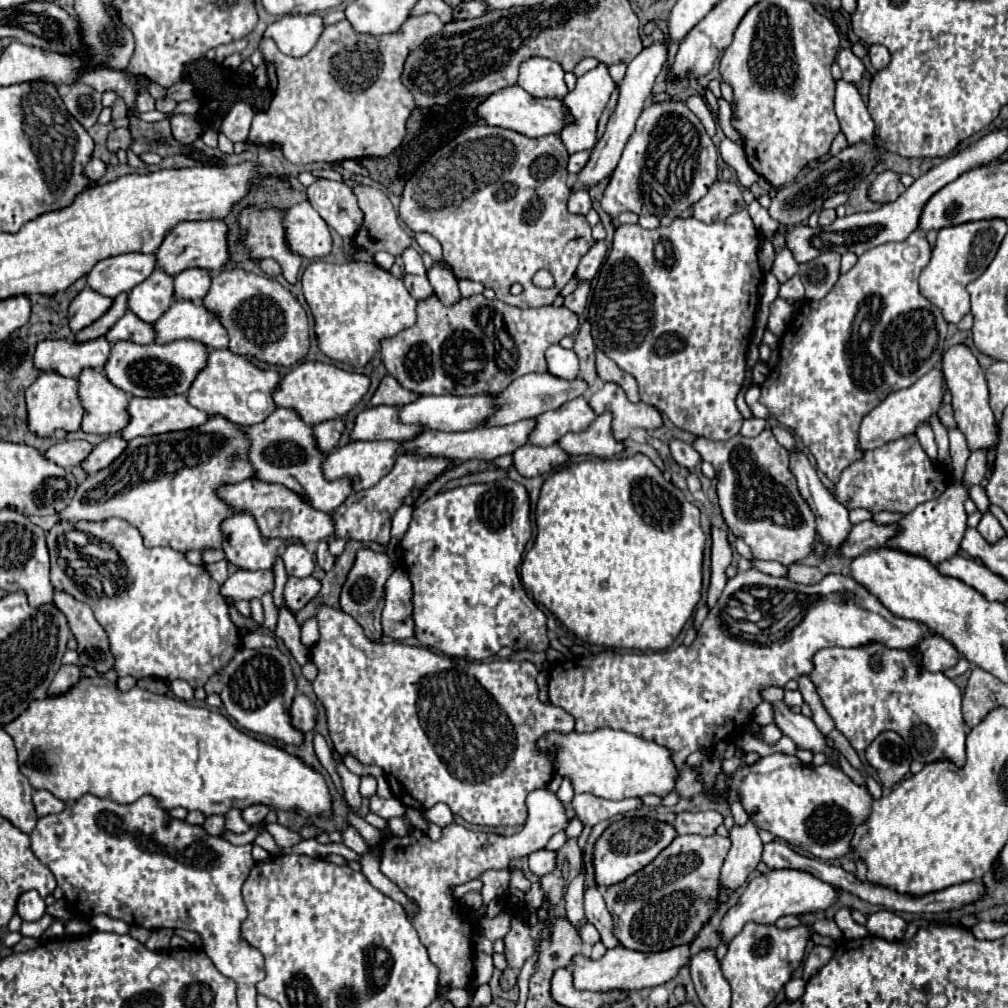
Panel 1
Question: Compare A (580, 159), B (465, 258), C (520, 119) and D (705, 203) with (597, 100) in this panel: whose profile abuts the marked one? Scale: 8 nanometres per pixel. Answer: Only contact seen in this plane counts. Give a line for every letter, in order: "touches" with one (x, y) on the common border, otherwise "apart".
A: touches (580, 151)
B: touches (564, 145)
C: touches (570, 113)
D: apart

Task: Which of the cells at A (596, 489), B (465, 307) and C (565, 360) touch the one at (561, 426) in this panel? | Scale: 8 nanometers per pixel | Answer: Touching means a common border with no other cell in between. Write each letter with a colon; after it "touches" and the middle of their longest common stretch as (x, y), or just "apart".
A: apart
B: apart
C: apart

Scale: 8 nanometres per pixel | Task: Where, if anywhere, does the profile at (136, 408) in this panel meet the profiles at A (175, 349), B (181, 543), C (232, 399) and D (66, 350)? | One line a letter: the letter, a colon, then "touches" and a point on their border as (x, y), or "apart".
A: touches (158, 396)
B: touches (170, 431)
C: touches (196, 406)
D: apart

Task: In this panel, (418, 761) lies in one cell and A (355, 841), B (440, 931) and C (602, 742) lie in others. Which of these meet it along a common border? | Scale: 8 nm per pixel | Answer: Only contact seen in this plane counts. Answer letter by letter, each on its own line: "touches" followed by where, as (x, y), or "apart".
A: apart
B: touches (527, 805)
C: touches (547, 753)

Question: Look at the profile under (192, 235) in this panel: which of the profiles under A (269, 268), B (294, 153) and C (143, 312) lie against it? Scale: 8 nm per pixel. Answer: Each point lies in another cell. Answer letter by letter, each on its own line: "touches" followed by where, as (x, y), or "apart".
A: apart
B: apart
C: touches (165, 271)

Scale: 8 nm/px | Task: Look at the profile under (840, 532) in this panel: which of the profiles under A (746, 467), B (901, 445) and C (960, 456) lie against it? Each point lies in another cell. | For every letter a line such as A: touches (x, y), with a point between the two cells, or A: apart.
A: touches (802, 496)
B: touches (839, 502)
C: apart

